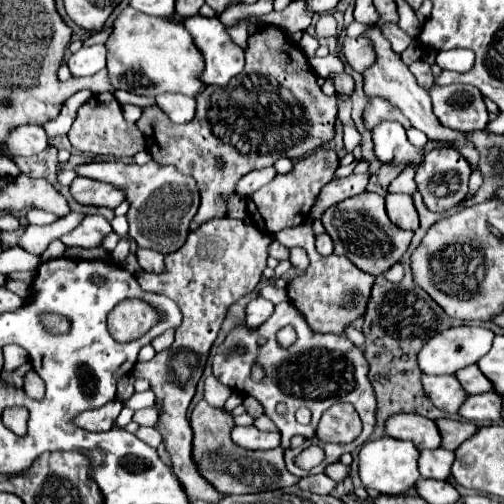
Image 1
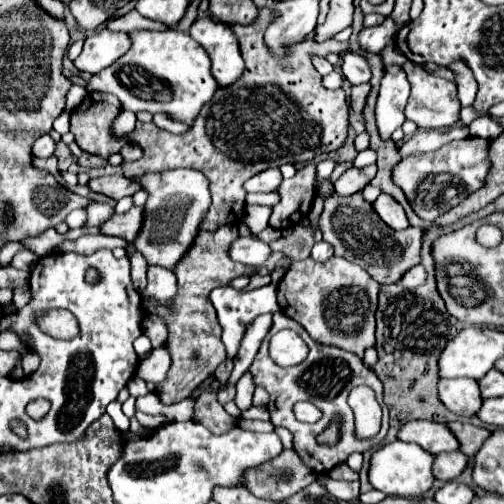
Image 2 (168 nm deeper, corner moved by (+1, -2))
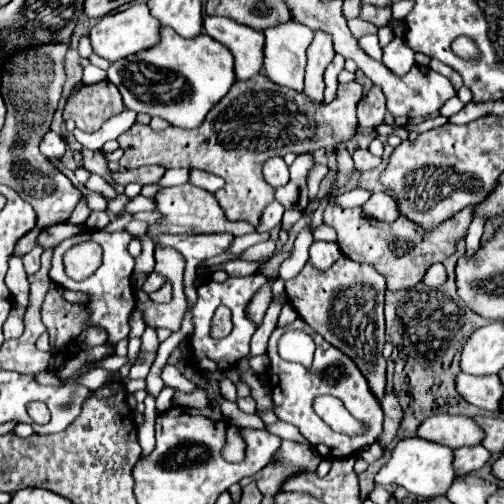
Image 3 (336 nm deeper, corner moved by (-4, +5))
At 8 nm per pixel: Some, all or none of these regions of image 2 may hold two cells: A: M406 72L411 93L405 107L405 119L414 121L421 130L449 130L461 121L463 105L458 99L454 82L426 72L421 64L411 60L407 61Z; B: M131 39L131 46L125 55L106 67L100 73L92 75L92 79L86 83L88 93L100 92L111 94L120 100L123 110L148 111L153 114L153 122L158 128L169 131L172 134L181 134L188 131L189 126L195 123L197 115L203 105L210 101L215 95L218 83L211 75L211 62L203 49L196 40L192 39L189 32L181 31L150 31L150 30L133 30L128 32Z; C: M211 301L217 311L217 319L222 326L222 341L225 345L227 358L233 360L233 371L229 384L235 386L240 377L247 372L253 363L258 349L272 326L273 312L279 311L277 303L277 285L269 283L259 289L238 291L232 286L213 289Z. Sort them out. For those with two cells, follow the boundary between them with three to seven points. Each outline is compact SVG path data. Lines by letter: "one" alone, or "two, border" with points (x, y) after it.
A: one
B: two, border (153, 114), (166, 113), (170, 117), (189, 125)
C: two, border (271, 313), (258, 314), (245, 327), (233, 359)

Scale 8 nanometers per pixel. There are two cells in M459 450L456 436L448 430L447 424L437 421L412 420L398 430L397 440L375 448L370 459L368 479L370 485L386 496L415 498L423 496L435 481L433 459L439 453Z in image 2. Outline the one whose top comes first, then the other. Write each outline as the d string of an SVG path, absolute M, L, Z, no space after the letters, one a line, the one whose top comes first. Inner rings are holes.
M412 420L398 430L397 440L420 445L433 456L459 450L456 436L447 424L437 421Z
M391 441L384 446L375 448L370 459L368 479L370 485L377 491L382 491L386 496L398 496L404 498L415 498L423 496L435 481L433 475L434 456L422 449L420 445L407 443L405 441Z

